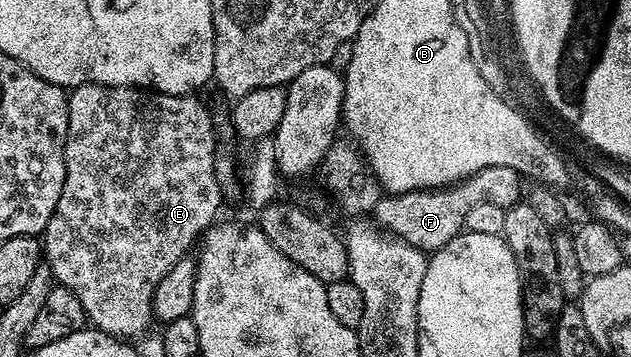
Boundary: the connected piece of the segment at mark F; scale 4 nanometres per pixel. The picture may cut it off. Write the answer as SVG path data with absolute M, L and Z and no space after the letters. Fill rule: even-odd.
M489 166L457 181L456 184L448 184L446 188L422 188L412 192L384 195L373 209L373 220L378 227L409 242L409 246L417 246L422 252L430 254L464 231L465 214L469 214L472 206L489 202L506 210L520 203L525 192L525 184L523 186L522 183L524 184L524 181L517 169L509 166Z

